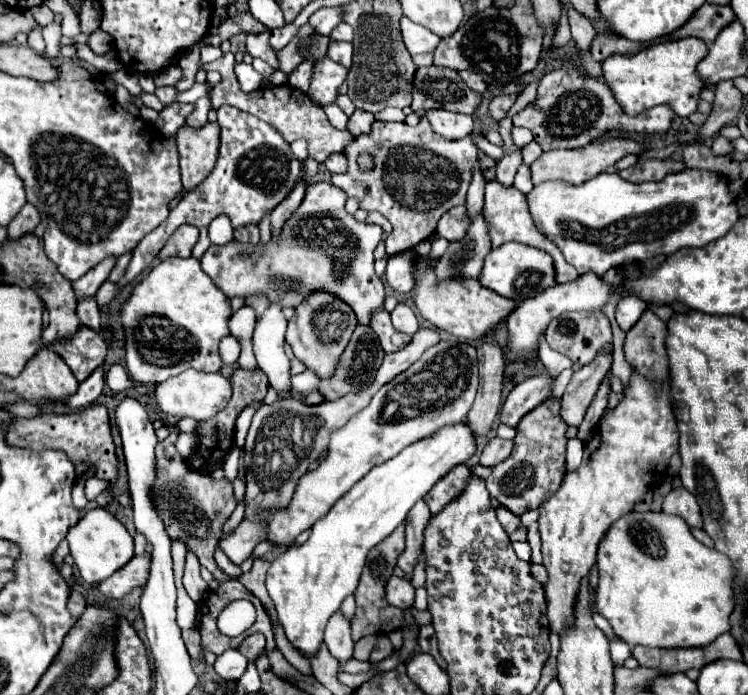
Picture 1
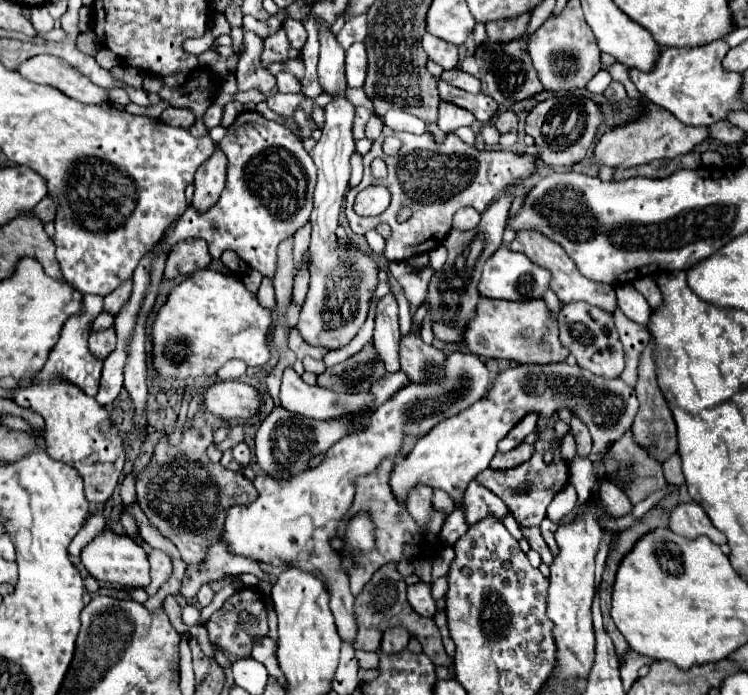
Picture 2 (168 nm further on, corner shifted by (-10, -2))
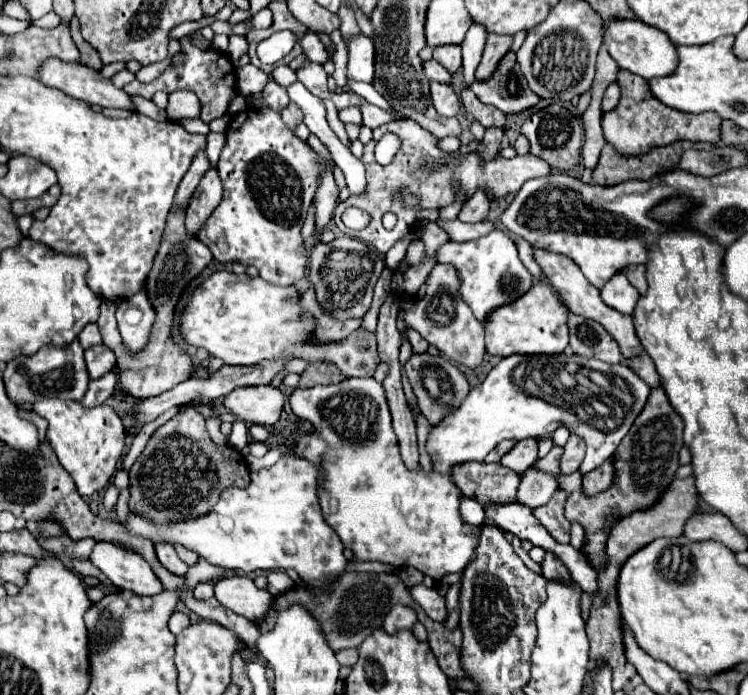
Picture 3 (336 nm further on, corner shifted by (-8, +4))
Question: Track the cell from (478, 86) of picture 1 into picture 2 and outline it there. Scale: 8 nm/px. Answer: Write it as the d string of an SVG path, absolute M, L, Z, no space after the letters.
M447 70L441 74L443 80L447 80L449 84L461 88L461 90L467 90L471 94L479 94L481 92L481 80L475 78L473 74L467 74L467 72L461 72L461 70Z

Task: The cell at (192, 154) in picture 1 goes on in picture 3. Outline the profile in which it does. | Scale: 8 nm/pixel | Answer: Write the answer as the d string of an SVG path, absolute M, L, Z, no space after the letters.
M217 170L205 172L187 208L185 228L191 236L197 236L197 232L203 228L211 212L219 206L221 196L223 196L223 188L221 188L221 178L217 176Z

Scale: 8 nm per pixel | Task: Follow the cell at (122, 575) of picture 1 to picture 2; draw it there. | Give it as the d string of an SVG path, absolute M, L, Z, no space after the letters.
M153 550L149 554L149 562L151 562L151 584L145 588L145 592L149 592L151 596L159 590L163 580L171 576L171 558L159 550Z

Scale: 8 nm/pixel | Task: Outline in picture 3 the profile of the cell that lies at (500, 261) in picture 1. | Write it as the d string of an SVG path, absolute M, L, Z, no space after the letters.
M499 230L489 232L487 236L481 236L473 242L447 242L439 248L437 260L443 264L451 264L457 270L459 282L461 282L461 300L473 310L475 318L485 324L489 314L497 310L499 306L511 304L513 300L521 298L529 288L533 276L527 272L527 268L521 264L517 256L515 242Z

